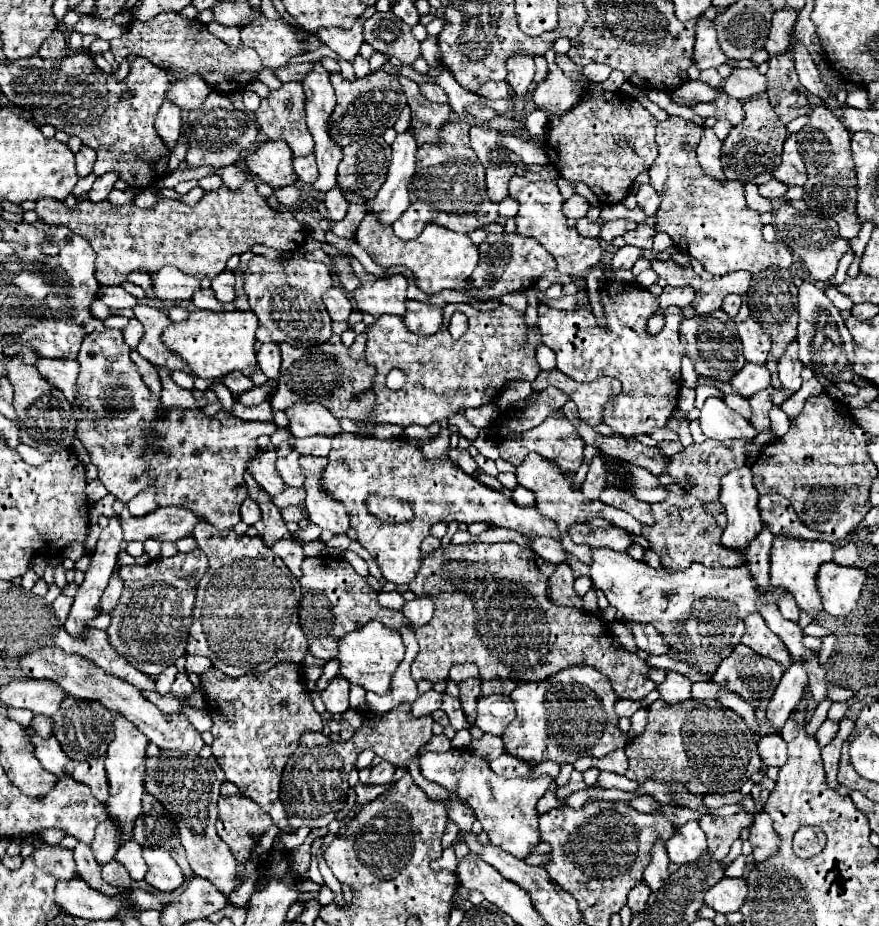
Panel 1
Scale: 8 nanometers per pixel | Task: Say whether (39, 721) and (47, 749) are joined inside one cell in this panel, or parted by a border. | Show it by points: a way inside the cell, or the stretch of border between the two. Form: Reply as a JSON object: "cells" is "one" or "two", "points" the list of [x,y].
{"cells":"two","points":[[29,727],[38,735],[38,738],[47,740],[54,736]]}

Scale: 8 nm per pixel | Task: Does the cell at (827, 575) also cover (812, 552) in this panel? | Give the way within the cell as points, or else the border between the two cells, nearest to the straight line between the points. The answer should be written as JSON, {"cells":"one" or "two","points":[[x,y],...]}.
{"cells":"two","points":[[823,610],[821,596],[818,594],[818,589],[816,586],[816,576],[818,568],[823,563],[833,560]]}

